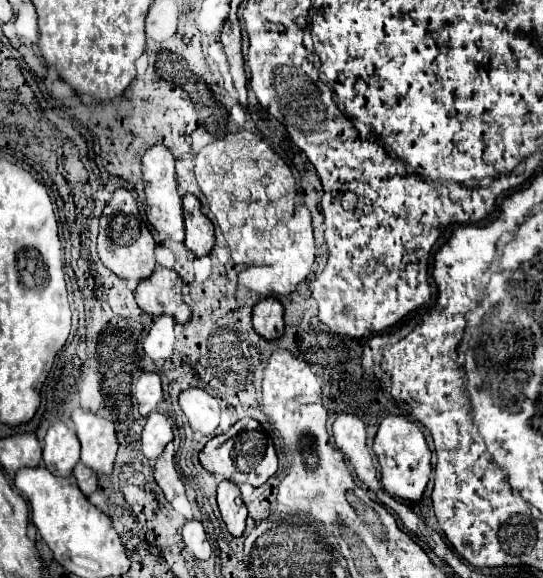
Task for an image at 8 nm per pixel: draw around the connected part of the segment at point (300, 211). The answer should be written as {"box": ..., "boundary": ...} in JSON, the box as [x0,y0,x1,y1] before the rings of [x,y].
{"box":[239,206,315,296],"boundary":[[[297,206],[295,208],[295,234],[293,234],[293,242],[297,244],[295,250],[291,250],[291,254],[281,260],[275,266],[251,266],[247,270],[243,270],[239,274],[239,284],[257,292],[259,296],[283,296],[283,294],[291,294],[295,292],[297,284],[301,280],[305,280],[311,272],[313,266],[313,258],[315,258],[315,246],[313,246],[313,228],[311,228],[311,212],[307,210],[307,206]]]}

